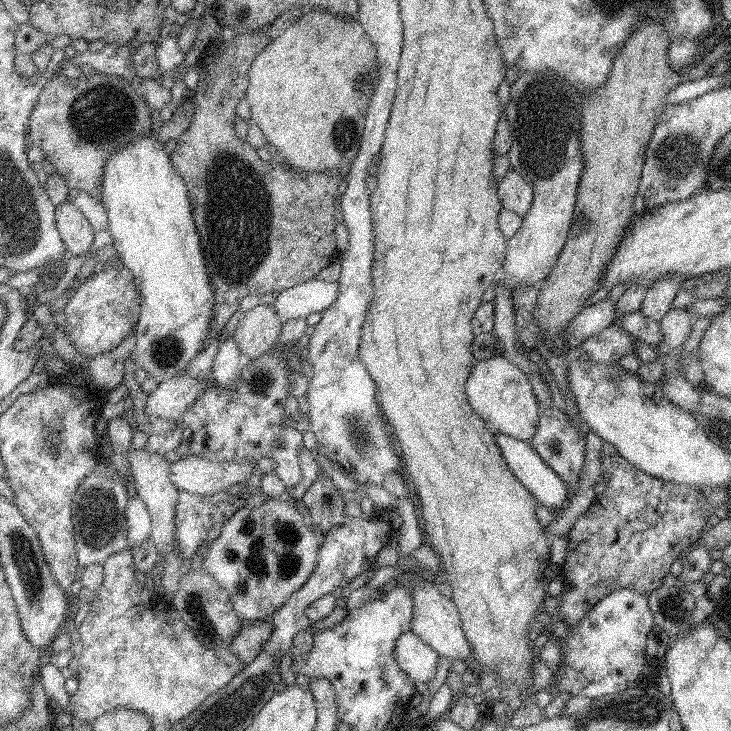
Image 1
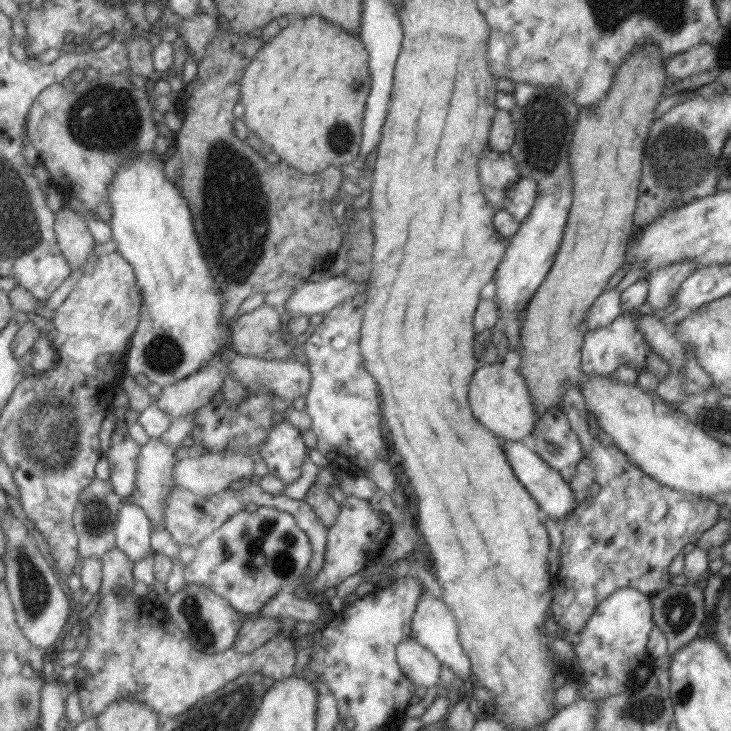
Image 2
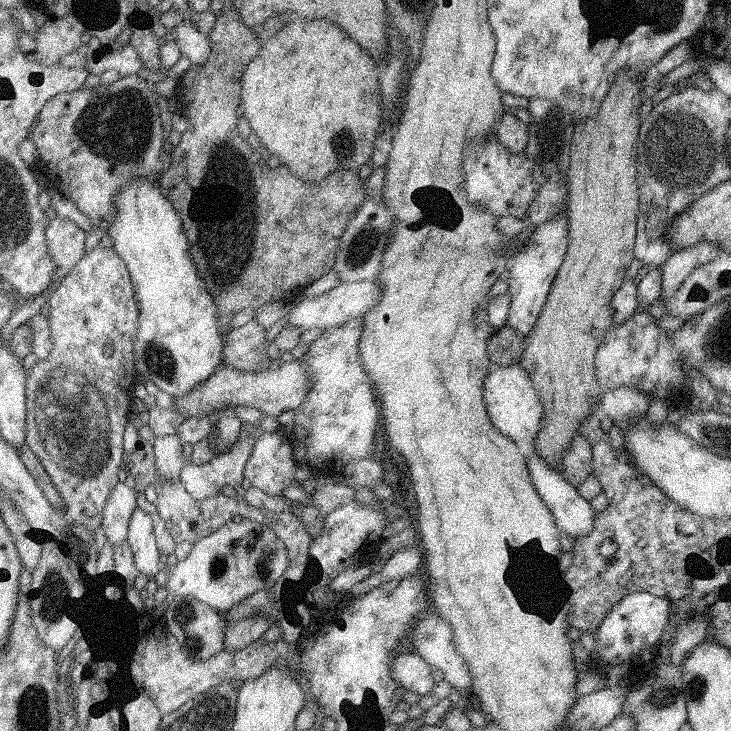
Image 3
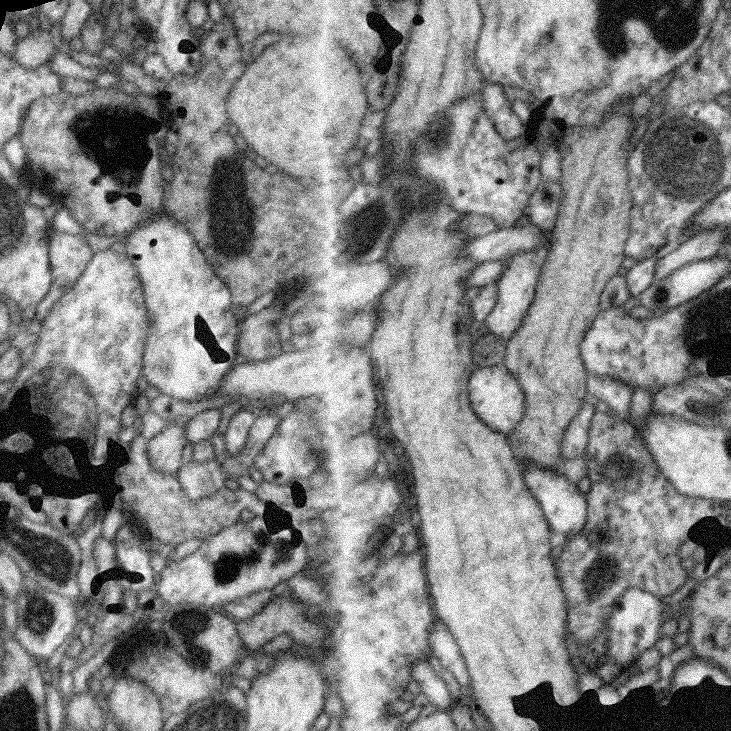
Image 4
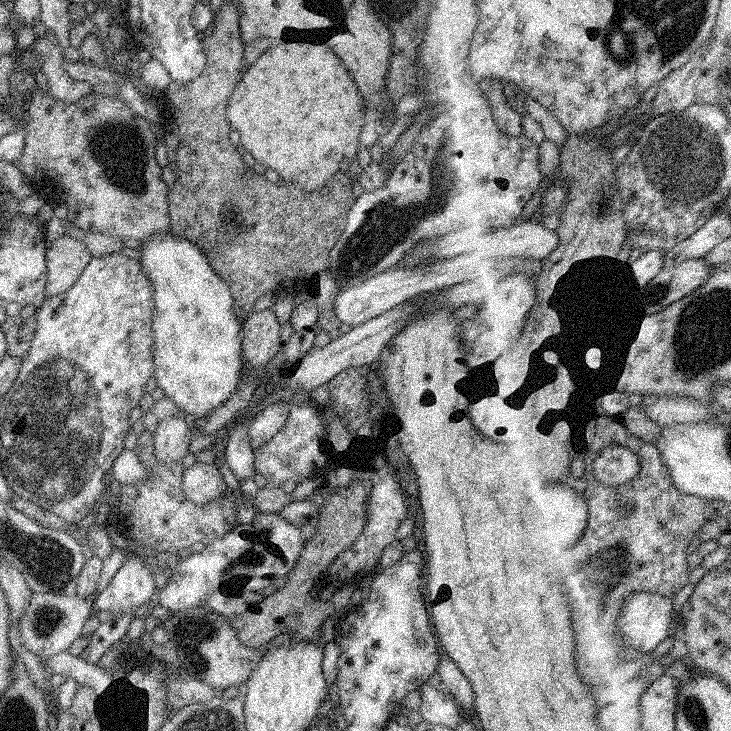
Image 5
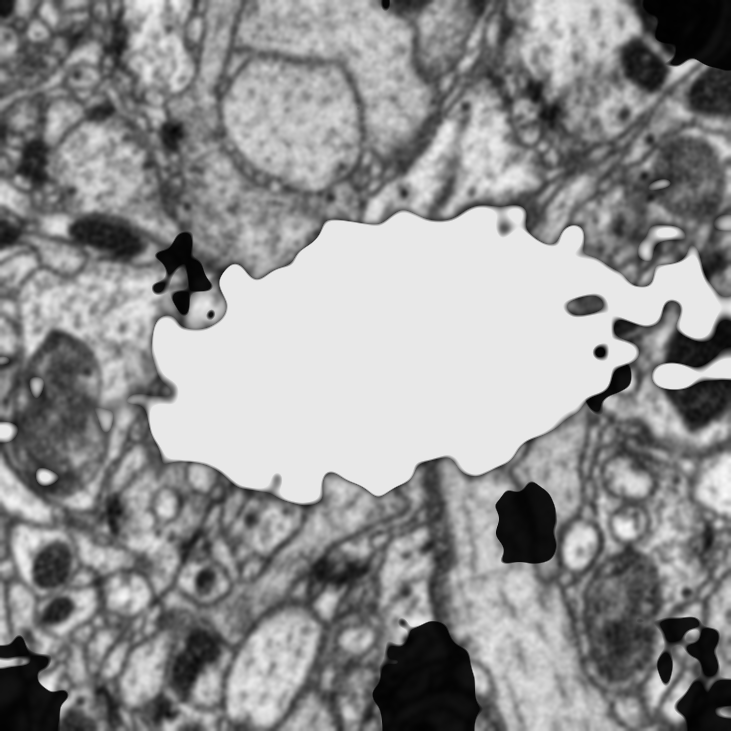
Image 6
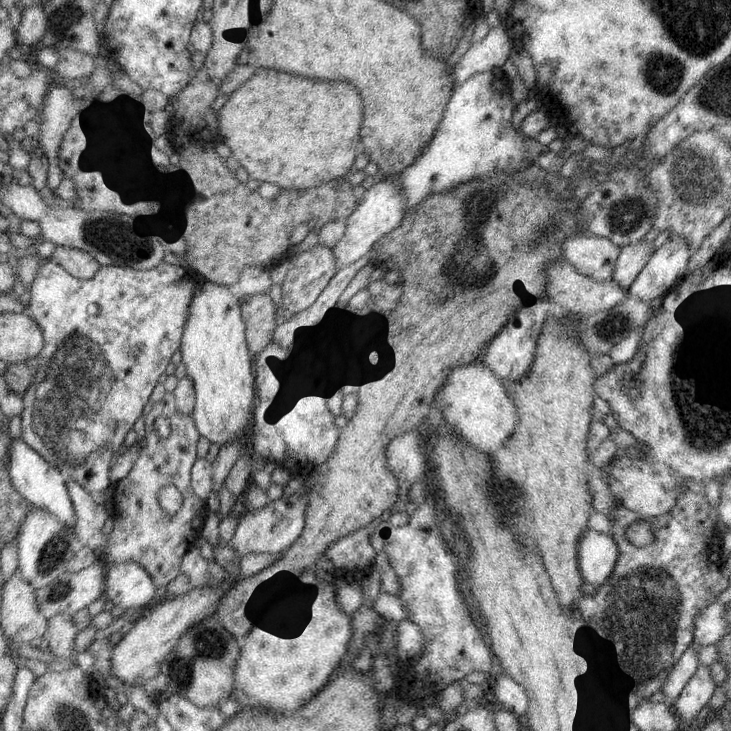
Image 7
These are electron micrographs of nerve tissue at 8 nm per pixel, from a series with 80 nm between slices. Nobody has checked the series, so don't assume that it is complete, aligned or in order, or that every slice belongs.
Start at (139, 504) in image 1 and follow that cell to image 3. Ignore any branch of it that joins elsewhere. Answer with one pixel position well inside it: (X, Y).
(141, 536)

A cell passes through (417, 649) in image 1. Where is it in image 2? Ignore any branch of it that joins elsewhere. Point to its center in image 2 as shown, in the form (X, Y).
(414, 660)

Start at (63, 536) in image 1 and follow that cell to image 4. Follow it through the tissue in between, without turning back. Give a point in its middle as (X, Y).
(59, 420)

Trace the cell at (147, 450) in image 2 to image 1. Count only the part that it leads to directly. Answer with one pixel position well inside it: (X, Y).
(150, 474)

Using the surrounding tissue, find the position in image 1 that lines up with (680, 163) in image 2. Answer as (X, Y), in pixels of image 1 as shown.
(680, 163)

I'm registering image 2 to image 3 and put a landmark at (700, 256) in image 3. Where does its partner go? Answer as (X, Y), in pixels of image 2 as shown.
(691, 262)

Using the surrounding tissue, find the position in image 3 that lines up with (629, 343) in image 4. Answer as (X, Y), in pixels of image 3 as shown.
(642, 359)

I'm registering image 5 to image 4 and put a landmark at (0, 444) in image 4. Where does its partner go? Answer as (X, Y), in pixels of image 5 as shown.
(1, 446)

